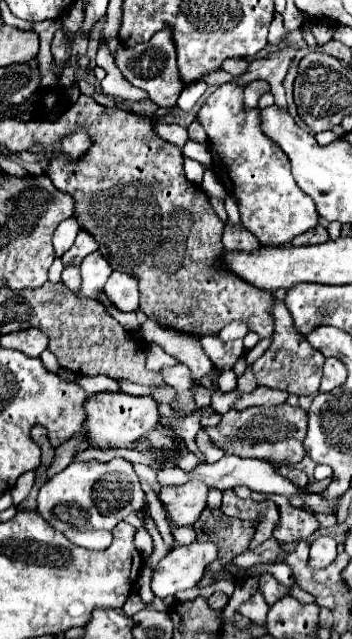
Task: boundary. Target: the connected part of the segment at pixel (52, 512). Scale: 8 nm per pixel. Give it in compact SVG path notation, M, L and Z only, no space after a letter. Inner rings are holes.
M112 459L108 463L98 463L98 461L70 463L64 471L50 477L40 487L40 493L38 493L38 513L58 531L64 531L64 525L70 525L70 529L74 531L96 531L96 529L112 531L116 523L120 523L128 513L144 512L145 528L148 529L154 545L154 551L148 558L150 569L153 570L170 549L152 521L148 503L146 503L146 509L142 509L144 503L146 503L146 495L140 489L138 475L134 473L132 463L128 463L126 459Z

